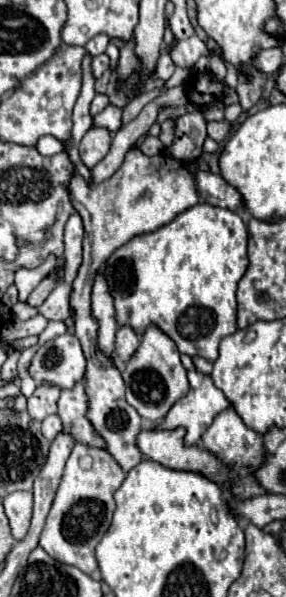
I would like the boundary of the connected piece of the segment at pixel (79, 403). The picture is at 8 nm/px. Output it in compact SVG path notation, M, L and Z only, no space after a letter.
M77 383L73 389L63 389L57 401L59 417L63 421L63 429L75 439L75 443L93 445L97 449L105 449L105 439L93 429L87 415L87 393L85 385Z

